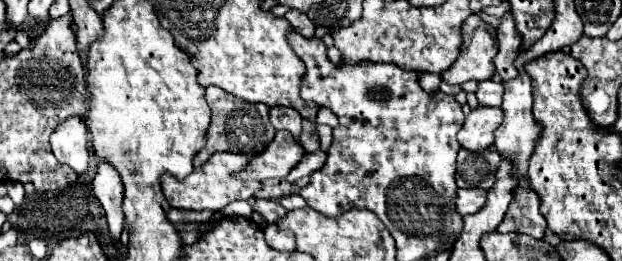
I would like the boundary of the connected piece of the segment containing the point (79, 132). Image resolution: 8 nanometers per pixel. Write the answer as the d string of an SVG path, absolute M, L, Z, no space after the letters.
M73 115L57 125L51 135L51 149L59 161L73 167L75 173L83 175L89 167L89 151L87 151L87 127L85 115Z

